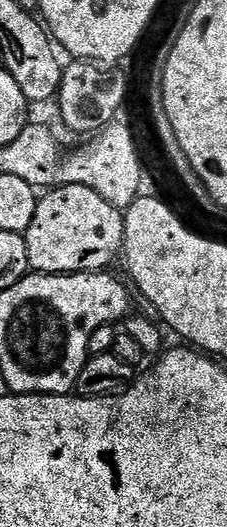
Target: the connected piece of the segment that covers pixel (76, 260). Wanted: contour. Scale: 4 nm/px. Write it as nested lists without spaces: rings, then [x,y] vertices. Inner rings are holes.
[[[60,183],[44,191],[37,214],[25,233],[31,272],[45,276],[70,276],[73,272],[106,272],[123,251],[124,213],[89,186]]]

